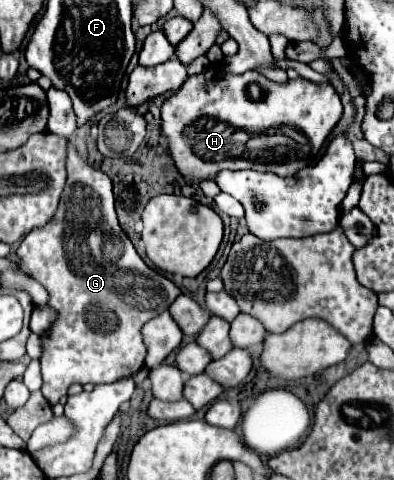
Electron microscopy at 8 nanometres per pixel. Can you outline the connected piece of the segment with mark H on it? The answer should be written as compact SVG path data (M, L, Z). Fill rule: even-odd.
M208 67L204 73L188 77L182 89L164 101L162 131L168 139L168 151L178 171L192 183L214 179L220 169L256 169L256 159L278 175L290 175L316 161L320 147L324 145L332 127L338 123L340 115L340 97L328 81L314 83L296 77L284 83L276 83L254 71L230 75Z

